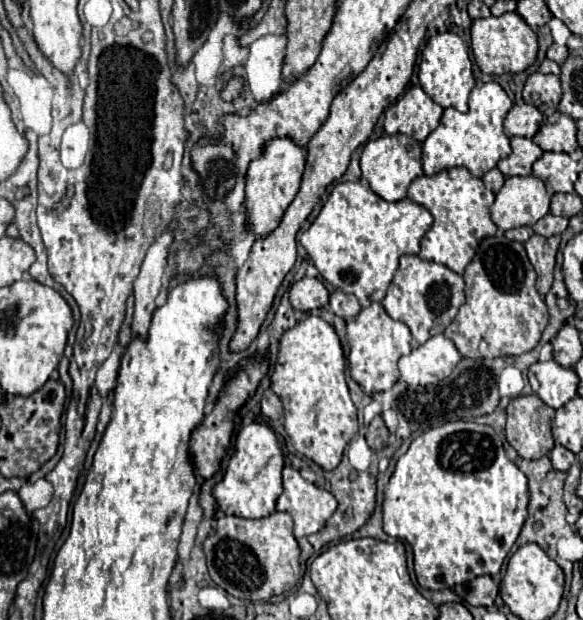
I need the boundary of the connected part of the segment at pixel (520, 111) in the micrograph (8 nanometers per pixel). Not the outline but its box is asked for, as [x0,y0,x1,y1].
[504,104,544,138]

